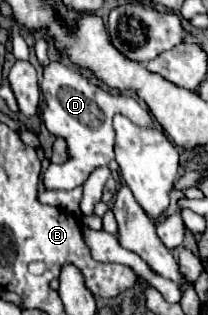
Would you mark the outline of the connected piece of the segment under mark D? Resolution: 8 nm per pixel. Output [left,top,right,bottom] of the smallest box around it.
[42,61,152,189]

